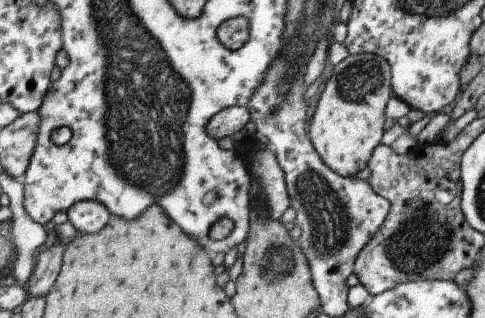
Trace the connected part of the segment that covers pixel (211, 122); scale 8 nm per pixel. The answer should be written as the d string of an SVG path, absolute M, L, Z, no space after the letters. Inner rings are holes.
M230 106L210 117L205 123L204 131L213 140L230 137L242 130L249 119L250 116L244 106Z

